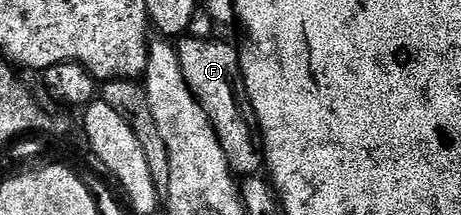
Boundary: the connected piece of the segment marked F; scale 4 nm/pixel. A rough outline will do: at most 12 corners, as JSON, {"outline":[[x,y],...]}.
{"outline":[[182,37],[184,81],[230,170],[257,176],[262,133],[239,48]]}

